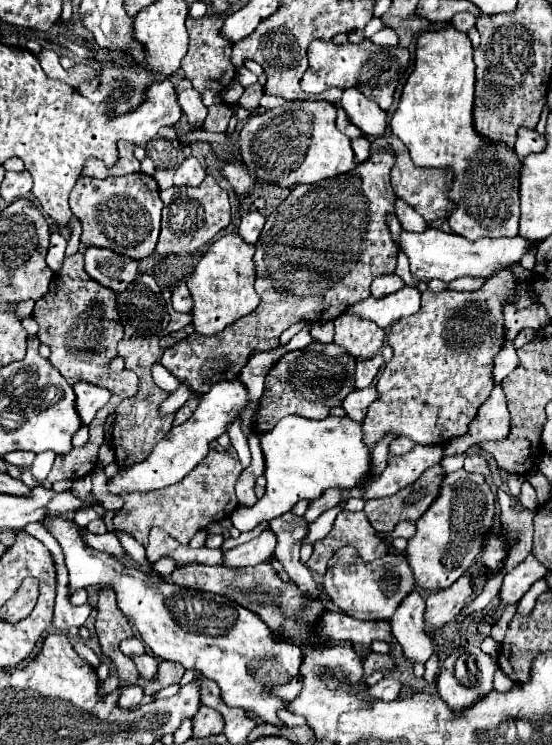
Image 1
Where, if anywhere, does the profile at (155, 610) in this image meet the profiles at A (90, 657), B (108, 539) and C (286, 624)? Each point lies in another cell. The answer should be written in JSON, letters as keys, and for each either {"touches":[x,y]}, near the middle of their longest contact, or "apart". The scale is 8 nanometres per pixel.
{"A":"apart","B":{"touches":[91,547]},"C":{"touches":[222,595]}}

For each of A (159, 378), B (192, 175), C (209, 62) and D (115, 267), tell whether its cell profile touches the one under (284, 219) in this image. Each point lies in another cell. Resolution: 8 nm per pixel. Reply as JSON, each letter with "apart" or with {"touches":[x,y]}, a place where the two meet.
{"A":{"touches":[170,372]},"B":"apart","C":"apart","D":"apart"}

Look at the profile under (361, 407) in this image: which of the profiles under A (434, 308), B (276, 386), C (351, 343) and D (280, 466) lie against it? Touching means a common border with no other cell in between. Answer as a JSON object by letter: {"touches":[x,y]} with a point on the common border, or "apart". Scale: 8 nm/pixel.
{"A":{"touches":[371,403]},"B":{"touches":[347,395]},"C":"apart","D":{"touches":[352,419]}}

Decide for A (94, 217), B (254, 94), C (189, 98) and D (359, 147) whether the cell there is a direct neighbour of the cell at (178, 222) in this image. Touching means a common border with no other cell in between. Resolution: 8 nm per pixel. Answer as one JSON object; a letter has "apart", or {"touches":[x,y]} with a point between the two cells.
{"A":{"touches":[161,212]},"B":"apart","C":"apart","D":"apart"}

